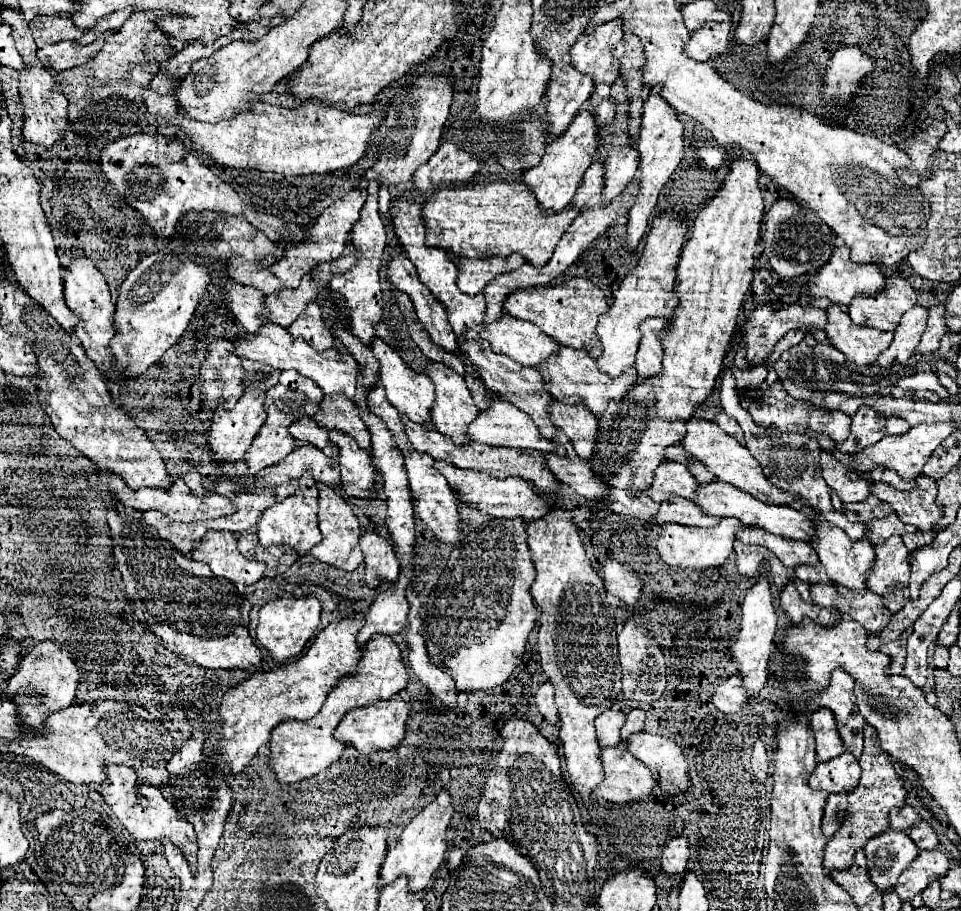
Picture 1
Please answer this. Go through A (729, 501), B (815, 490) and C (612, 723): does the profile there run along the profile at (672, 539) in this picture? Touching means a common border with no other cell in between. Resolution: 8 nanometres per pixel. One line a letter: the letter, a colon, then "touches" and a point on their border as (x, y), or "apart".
A: touches (735, 517)
B: apart
C: apart

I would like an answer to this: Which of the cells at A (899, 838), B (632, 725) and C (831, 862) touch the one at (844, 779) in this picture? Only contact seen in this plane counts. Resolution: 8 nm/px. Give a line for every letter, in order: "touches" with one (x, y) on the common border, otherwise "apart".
A: apart
B: apart
C: touches (859, 776)

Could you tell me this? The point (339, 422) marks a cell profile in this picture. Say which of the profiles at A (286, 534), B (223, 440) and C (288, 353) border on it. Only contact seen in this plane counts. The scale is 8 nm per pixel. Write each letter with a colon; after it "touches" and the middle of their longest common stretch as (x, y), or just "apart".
A: apart
B: apart
C: touches (341, 395)

